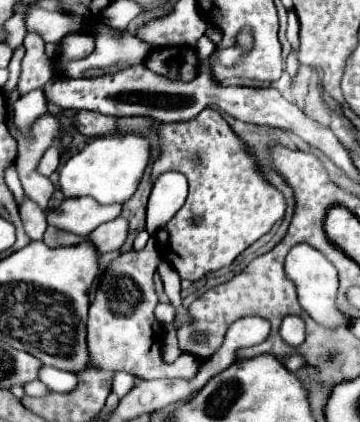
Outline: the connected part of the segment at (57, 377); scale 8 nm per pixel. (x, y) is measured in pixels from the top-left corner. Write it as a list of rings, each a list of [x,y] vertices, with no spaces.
[[[41,367],[41,373],[39,373],[39,379],[51,389],[51,391],[57,391],[57,393],[69,393],[77,387],[79,379],[75,373],[69,373],[69,371],[61,371],[61,369],[55,369],[55,367]]]

